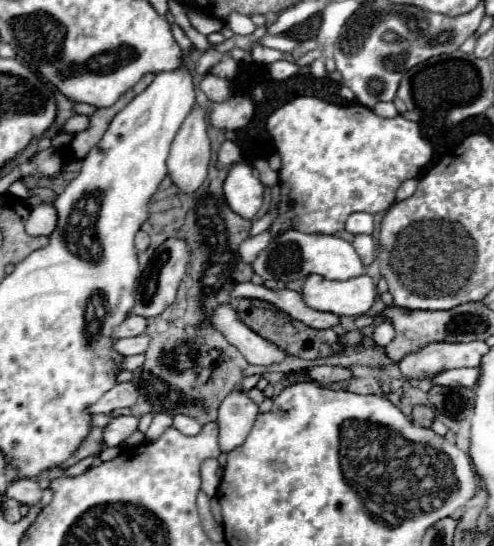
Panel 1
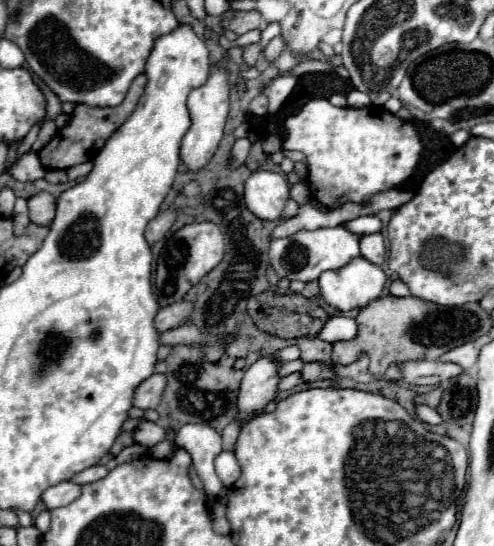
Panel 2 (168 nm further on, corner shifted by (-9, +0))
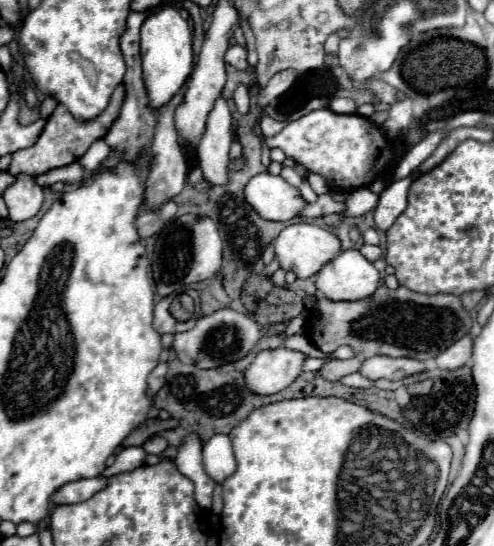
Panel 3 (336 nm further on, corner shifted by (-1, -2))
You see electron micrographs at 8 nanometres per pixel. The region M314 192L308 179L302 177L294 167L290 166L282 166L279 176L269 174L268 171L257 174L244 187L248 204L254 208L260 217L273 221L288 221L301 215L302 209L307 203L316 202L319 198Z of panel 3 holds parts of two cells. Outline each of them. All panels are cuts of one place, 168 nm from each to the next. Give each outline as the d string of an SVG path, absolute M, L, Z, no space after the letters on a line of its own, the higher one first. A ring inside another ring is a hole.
M282 166L282 171L279 176L282 176L288 184L298 188L298 190L300 190L300 195L307 203L316 202L317 198L319 198L319 196L314 193L315 191L312 190L311 185L308 183L308 179L298 174L294 167Z
M268 171L253 176L244 187L244 194L255 212L267 220L292 220L307 205L298 188Z

